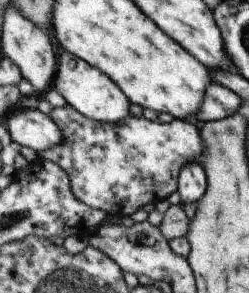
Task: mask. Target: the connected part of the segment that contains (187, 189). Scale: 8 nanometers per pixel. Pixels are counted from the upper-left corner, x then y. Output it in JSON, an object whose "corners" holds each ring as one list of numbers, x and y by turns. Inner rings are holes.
{"corners":[[199,161,185,163,177,174,177,194,179,203,196,203,201,198,206,187,206,176]]}

